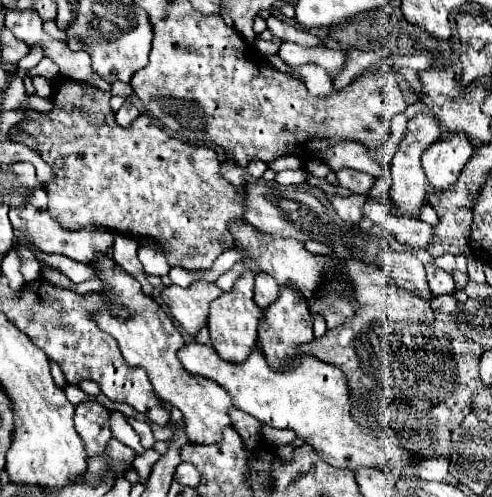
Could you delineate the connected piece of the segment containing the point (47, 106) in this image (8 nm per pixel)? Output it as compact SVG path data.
M28 95L28 102L20 107L23 111L48 112L53 109L53 103L50 98L41 98L39 96Z

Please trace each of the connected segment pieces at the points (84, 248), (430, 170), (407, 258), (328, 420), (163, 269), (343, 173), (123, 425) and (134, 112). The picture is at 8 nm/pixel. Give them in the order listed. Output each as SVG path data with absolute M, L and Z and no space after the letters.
M37 187L33 191L31 199L23 207L9 209L9 219L11 219L13 229L27 235L39 251L67 255L67 257L71 257L75 261L81 261L81 263L89 263L89 261L97 259L99 253L107 253L109 245L113 243L113 233L107 231L107 229L85 227L85 229L79 229L79 231L67 231L67 229L59 227L55 221L51 221L51 215L47 211L47 193L41 187Z
M445 133L423 153L423 169L435 191L447 191L459 177L471 157L471 139L467 133Z
M395 251L377 253L379 259L379 268L390 275L391 279L407 289L409 293L431 301L433 295L429 293L427 279L425 279L425 267L411 255L411 253L399 253Z
M187 343L179 351L183 367L193 375L203 375L217 381L233 399L235 407L253 415L261 423L267 423L275 429L293 429L299 439L315 449L315 453L335 465L347 467L351 471L359 467L377 467L387 465L393 469L409 469L417 465L417 459L411 459L405 451L395 447L389 437L375 437L365 433L349 413L349 387L343 371L331 367L323 361L317 361L309 355L297 355L289 369L275 371L269 367L261 349L253 349L243 363L231 363L217 355L209 345Z
M142 246L142 249L138 249L137 255L146 273L159 277L168 275L170 266L163 253L153 247Z
M345 167L345 169L337 171L337 185L345 187L357 195L369 195L369 189L375 185L375 177Z
M113 411L113 413L111 413L111 419L109 419L109 425L111 425L111 433L113 433L115 439L119 439L119 441L125 443L127 447L135 449L135 453L139 453L139 455L145 453L145 449L143 449L141 443L139 443L137 433L133 431L133 427L129 425L129 421L127 421L127 417L125 417L123 413Z
M123 105L117 111L117 123L121 127L130 127L131 123L139 116L139 111L134 105Z

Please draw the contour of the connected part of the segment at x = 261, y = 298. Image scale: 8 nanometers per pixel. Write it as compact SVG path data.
M257 273L255 275L255 303L265 309L269 303L273 303L279 297L279 285L271 275Z

